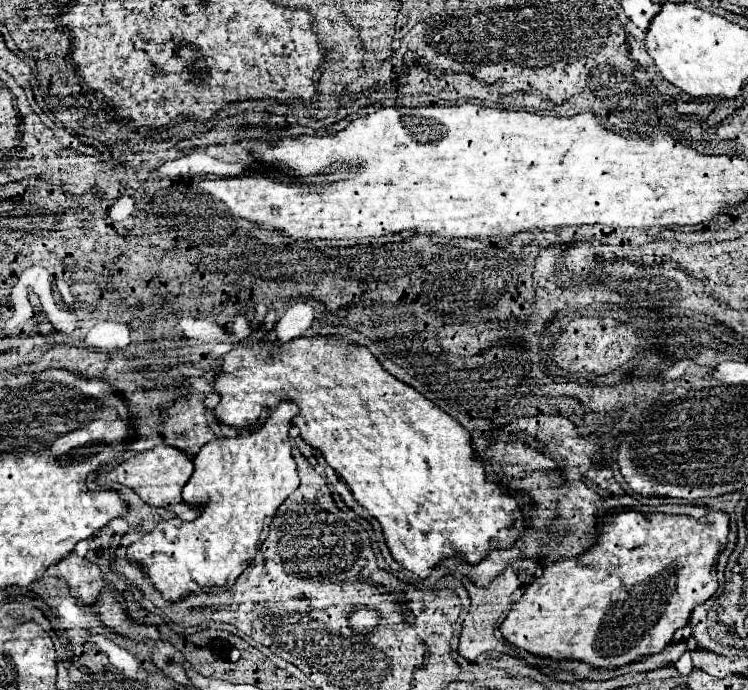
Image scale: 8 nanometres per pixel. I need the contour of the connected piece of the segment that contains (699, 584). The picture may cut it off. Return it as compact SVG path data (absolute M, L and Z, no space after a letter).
M621 510L597 526L595 542L583 554L579 554L575 558L559 558L555 562L547 562L547 566L543 568L543 574L527 586L521 600L515 602L513 608L509 610L507 618L499 626L501 634L507 642L515 644L517 648L523 648L529 654L537 654L537 656L545 656L545 658L583 660L583 662L589 662L591 666L597 666L597 668L617 668L617 666L641 660L643 656L661 652L671 642L675 630L683 628L689 622L693 608L715 594L715 590L717 590L717 568L715 568L715 564L717 564L717 556L727 546L727 536L729 536L729 514L727 512L715 512L715 514L707 514L703 518L693 518L693 516L677 516L677 514L641 514L635 510Z

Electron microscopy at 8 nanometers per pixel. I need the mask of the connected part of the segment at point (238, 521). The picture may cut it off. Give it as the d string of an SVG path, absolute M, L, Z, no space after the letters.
M283 400L265 418L265 422L255 430L251 430L249 434L239 434L235 438L217 438L213 442L207 442L193 458L195 472L183 486L183 500L189 504L203 504L205 506L203 514L191 522L182 521L177 517L159 522L153 532L145 534L141 540L133 542L127 548L127 558L143 564L145 572L149 574L149 578L153 580L155 588L161 592L163 598L179 600L189 592L209 590L217 586L227 588L253 562L259 546L267 538L269 524L277 508L295 490L295 486L299 486L297 466L291 456L289 444L291 418L295 418L297 414L299 408L289 400Z

